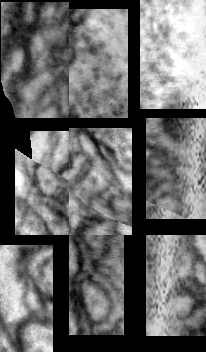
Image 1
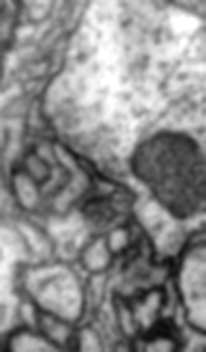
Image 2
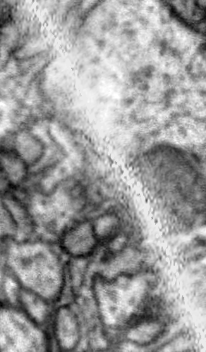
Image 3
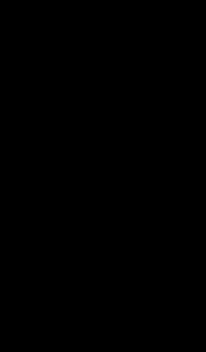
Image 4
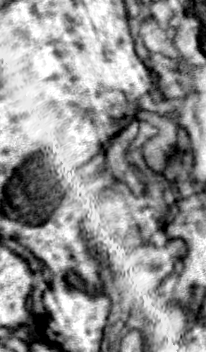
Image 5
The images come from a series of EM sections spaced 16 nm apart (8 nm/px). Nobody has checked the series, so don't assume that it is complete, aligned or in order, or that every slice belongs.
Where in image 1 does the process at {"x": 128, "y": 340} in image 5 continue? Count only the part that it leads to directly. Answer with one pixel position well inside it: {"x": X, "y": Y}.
{"x": 94, "y": 302}

